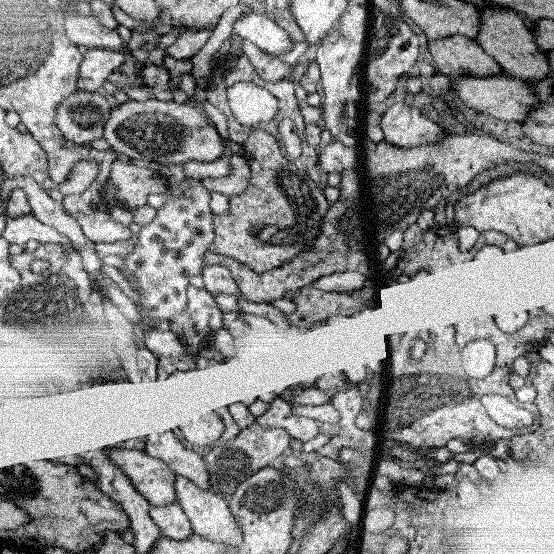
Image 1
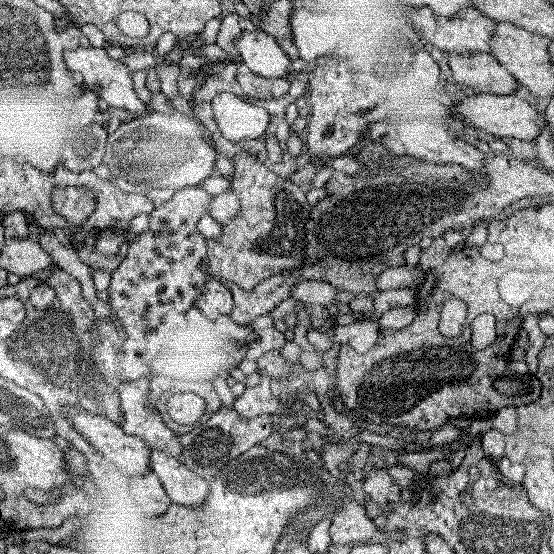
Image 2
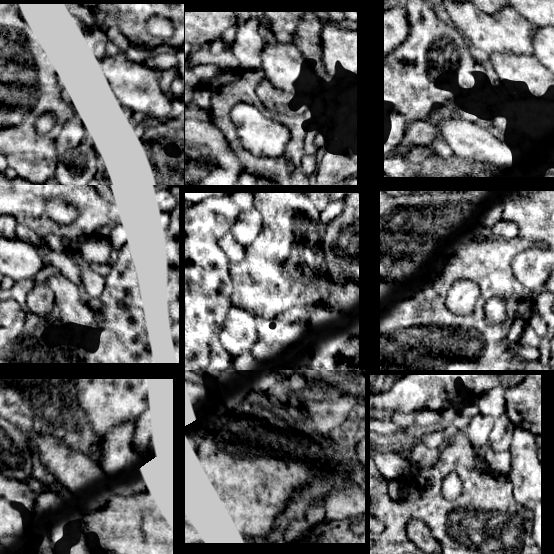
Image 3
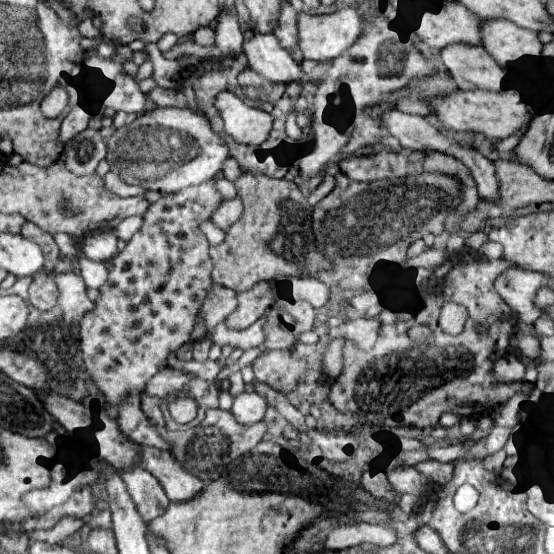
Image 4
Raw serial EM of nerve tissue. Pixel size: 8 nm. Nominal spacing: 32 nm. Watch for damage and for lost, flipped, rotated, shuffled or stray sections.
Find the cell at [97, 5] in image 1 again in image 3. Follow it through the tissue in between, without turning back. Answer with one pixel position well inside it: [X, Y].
[117, 37]

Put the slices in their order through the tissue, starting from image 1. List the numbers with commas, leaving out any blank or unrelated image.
1, 2, 3, 4

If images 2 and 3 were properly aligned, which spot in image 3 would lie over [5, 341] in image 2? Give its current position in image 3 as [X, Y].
[2, 349]

